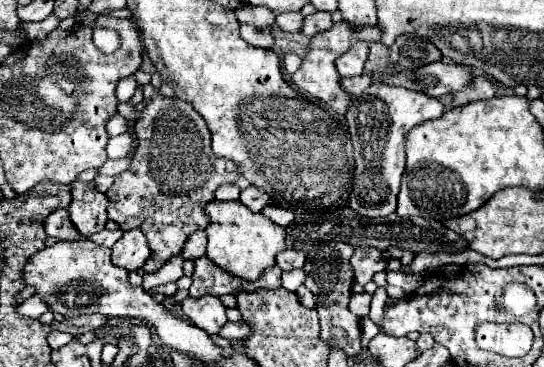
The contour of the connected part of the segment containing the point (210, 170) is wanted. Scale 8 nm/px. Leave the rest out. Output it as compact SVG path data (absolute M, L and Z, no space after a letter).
M152 84L142 86L142 92L146 106L134 124L138 148L132 166L114 178L106 194L110 196L108 218L118 222L120 230L140 228L146 234L152 258L144 270L156 272L158 262L178 254L192 232L208 226L204 206L214 200L216 188L234 184L242 174L232 160L220 160L212 152L210 130L188 102L162 96Z

